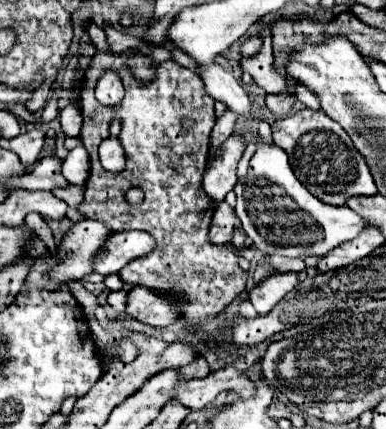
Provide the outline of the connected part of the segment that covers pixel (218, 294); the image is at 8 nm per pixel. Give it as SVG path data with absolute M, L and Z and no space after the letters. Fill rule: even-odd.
M97 53L81 87L81 143L91 159L91 175L85 183L85 201L77 211L85 219L101 221L111 233L141 229L155 237L153 253L129 263L117 275L123 283L145 287L167 297L175 295L175 299L181 299L183 295L189 303L187 309L193 311L193 315L183 313L183 317L187 317L183 329L193 331L205 325L207 319L219 315L247 285L247 273L239 267L237 255L229 247L209 241L215 201L203 191L201 181L207 169L209 135L215 125L213 99L205 91L201 77L175 61L161 63L157 67L157 79L149 85L141 85L127 67L127 55L129 53L107 57L105 53ZM105 67L119 71L119 79L125 87L125 99L115 107L103 107L95 99L95 85ZM185 117L193 121L191 129L183 129L181 119ZM113 119L121 121L119 141L127 157L127 169L121 173L105 171L97 155L99 143L109 137ZM131 187L139 187L145 195L137 207L125 199Z

